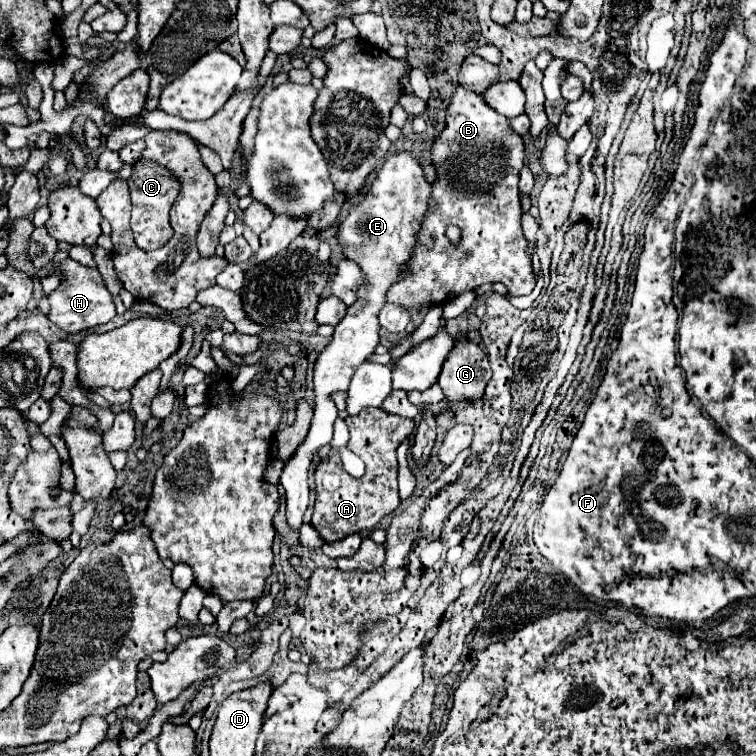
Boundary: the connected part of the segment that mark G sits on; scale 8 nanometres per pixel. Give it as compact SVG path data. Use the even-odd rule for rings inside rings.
M459 340L443 370L439 374L439 386L449 404L475 402L483 398L485 388L493 376L487 354L473 342Z

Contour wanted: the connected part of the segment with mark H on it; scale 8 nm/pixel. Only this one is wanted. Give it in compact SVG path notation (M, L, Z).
M67 258L61 266L61 272L65 272L65 280L61 280L61 286L49 294L49 320L63 328L67 334L81 332L99 324L105 324L115 318L115 304L111 300L109 290L105 288L101 274L95 268L87 268L71 258Z

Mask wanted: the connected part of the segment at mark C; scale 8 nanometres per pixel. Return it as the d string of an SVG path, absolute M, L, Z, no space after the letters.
M137 160L133 166L133 176L129 178L129 188L131 188L131 202L133 202L131 230L135 234L135 244L141 250L157 250L157 248L165 246L171 240L169 210L173 206L173 200L179 194L177 178L167 168L155 164L155 162Z

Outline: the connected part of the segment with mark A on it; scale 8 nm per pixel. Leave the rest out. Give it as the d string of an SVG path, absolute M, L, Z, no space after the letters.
M363 408L357 416L345 418L349 426L349 444L347 448L355 452L365 462L365 474L361 478L353 478L343 470L339 450L331 450L327 460L321 460L315 470L315 512L311 524L321 534L325 542L343 540L349 534L371 532L379 520L399 506L399 490L397 490L397 456L395 450L415 430L415 422L411 418L403 418L397 414L389 414L381 408Z

